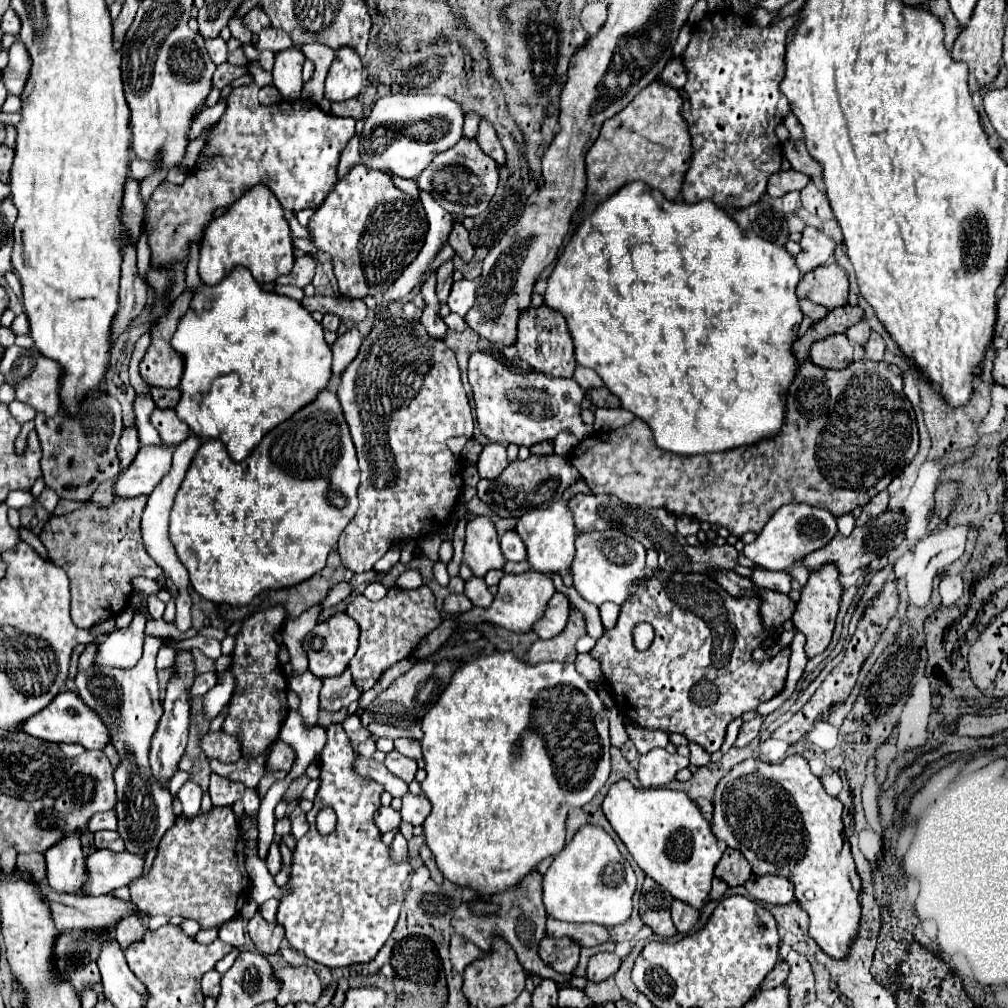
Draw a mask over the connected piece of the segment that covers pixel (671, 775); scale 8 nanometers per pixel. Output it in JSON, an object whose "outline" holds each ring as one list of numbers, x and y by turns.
{"outline":[[653,749,639,757,637,775,645,789,665,787,675,781,677,771,689,767,689,759,679,753,669,753,667,749]]}

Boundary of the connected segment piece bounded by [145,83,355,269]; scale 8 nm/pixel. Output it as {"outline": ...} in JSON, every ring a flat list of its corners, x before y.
{"outline":[[255,83,237,87,227,97,227,109,221,119,211,125,207,131,207,145,201,149,201,163,195,167,189,177,181,185,161,183,151,199,147,201,145,225,151,249,151,267,177,267,185,265,189,259,191,243,203,237,205,227,211,223,215,209,233,205,241,195,245,195,255,185,265,185,281,203,283,209,289,211,303,211,303,209,317,209,325,197,329,195,331,187,337,183,337,163,339,155,345,149,347,141,355,135,355,119,343,119,333,113,323,113,317,105,299,99,297,103,279,103,279,105,261,105,257,101,259,87]]}

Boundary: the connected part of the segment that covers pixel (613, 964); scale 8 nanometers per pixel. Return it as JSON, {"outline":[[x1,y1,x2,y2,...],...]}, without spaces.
{"outline":[[595,953,587,965,587,979,595,983,605,981,619,971,619,965,621,957,617,953]]}

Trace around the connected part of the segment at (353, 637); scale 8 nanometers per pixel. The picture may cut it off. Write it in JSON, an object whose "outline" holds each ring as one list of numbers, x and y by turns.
{"outline":[[337,613,329,621,315,625,315,629,303,641,303,649,307,651,309,657,309,671,319,679,341,675,357,651,357,641,359,641,359,627,347,613]]}

